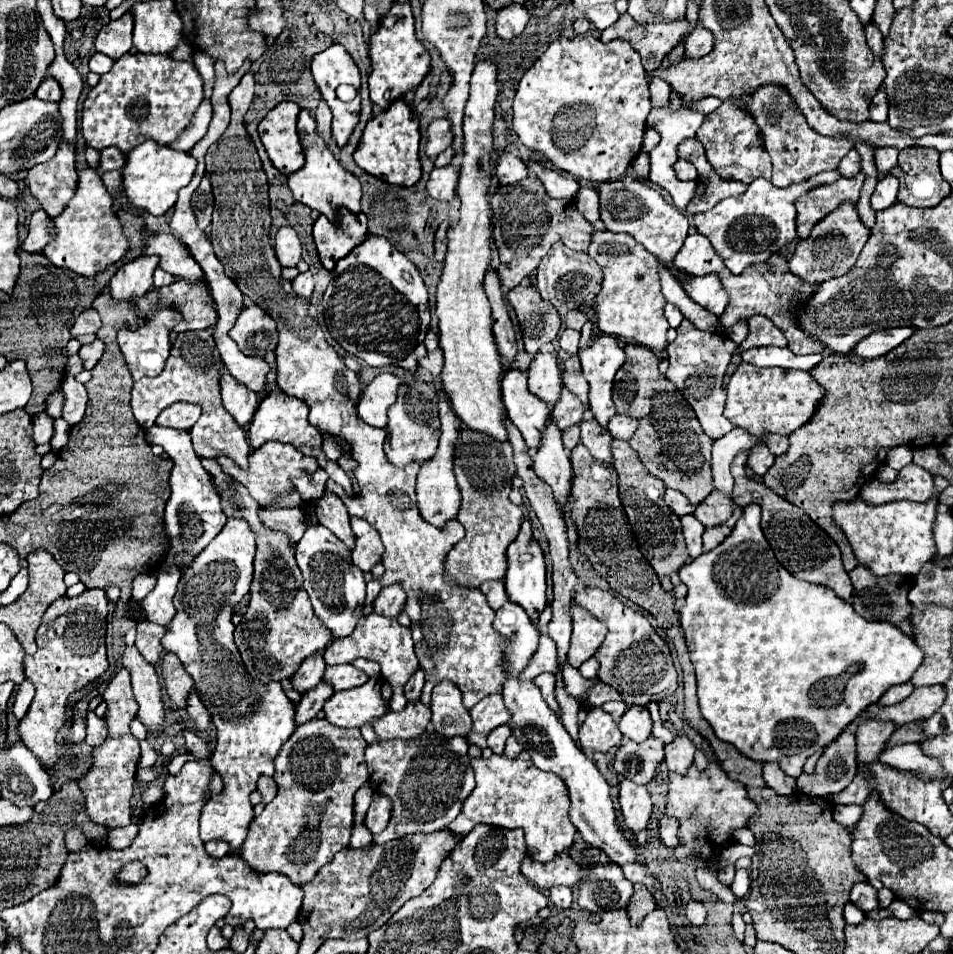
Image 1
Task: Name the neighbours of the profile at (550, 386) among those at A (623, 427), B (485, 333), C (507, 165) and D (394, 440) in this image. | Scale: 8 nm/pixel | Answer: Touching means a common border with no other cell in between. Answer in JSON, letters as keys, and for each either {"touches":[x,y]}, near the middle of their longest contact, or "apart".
{"A":"apart","B":"apart","C":"apart","D":"apart"}

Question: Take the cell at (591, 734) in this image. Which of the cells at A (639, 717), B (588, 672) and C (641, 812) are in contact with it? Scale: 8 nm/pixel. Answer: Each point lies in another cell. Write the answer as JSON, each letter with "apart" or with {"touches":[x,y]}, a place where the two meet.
{"A":{"touches":[620,731]},"B":"apart","C":"apart"}

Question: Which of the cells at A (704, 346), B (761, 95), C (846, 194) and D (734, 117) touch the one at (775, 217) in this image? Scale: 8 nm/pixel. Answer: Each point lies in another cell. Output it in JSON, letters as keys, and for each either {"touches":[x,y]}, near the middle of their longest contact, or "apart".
{"A":"apart","B":{"touches":[800,180]},"C":{"touches":[803,194]},"D":{"touches":[758,178]}}

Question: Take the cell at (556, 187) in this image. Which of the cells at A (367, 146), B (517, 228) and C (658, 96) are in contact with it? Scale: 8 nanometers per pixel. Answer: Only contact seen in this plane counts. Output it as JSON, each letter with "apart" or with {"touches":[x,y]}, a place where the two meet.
{"A":"apart","B":{"touches":[547,192]},"C":"apart"}

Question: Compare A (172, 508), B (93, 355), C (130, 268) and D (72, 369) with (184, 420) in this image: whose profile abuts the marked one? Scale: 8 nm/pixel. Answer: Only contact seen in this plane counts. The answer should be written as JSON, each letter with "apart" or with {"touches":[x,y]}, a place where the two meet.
{"A":{"touches":[171,427]},"B":"apart","C":"apart","D":"apart"}

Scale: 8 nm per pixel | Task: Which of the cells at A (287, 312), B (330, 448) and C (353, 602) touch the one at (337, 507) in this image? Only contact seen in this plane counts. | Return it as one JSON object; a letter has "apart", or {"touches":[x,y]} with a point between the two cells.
{"A":{"touches":[346,510]},"B":"apart","C":{"touches":[336,536]}}

